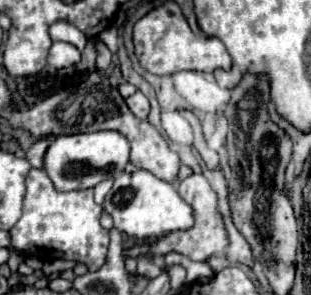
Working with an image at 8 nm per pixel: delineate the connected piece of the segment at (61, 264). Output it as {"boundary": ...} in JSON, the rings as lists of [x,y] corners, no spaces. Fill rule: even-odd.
{"boundary":[[[55,259],[47,261],[43,264],[42,271],[45,276],[49,277],[52,274],[60,273],[62,271],[73,269],[76,262],[64,259]]]}

